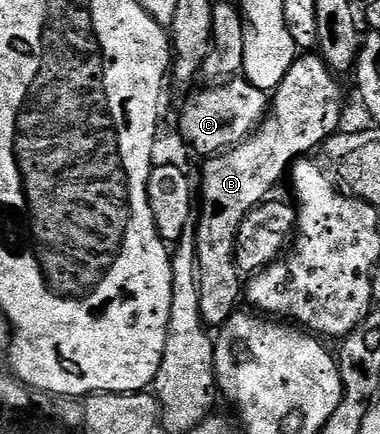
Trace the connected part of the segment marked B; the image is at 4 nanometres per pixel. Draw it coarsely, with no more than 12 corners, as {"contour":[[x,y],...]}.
{"contour":[[292,62],[255,133],[207,160],[196,270],[205,324],[237,314],[236,234],[341,130],[344,91]]}

